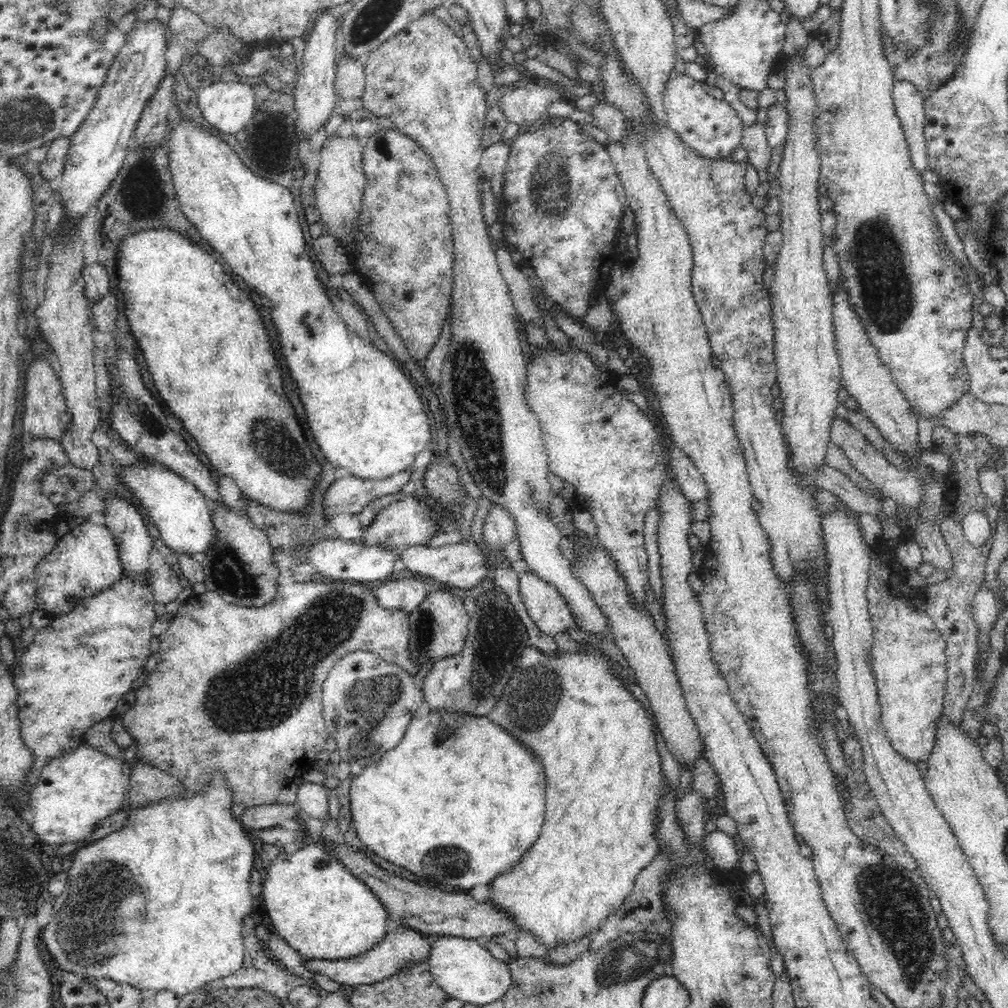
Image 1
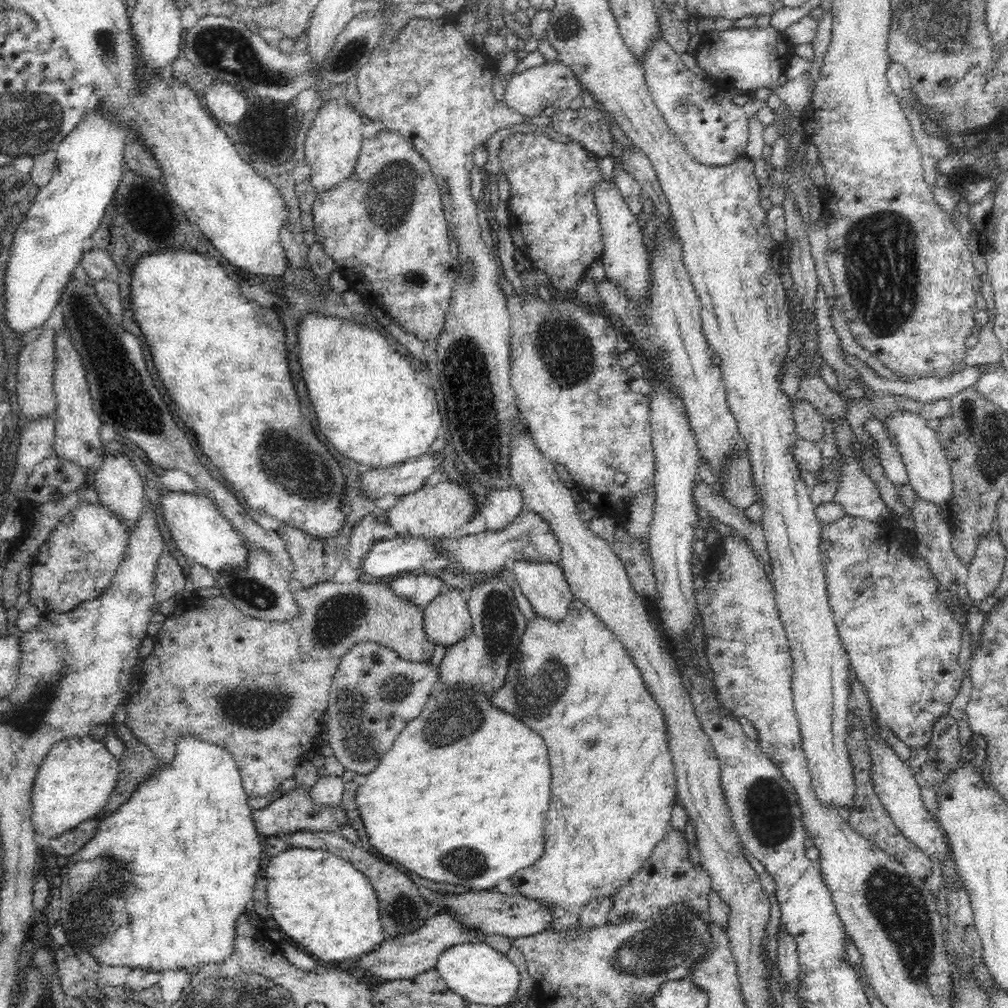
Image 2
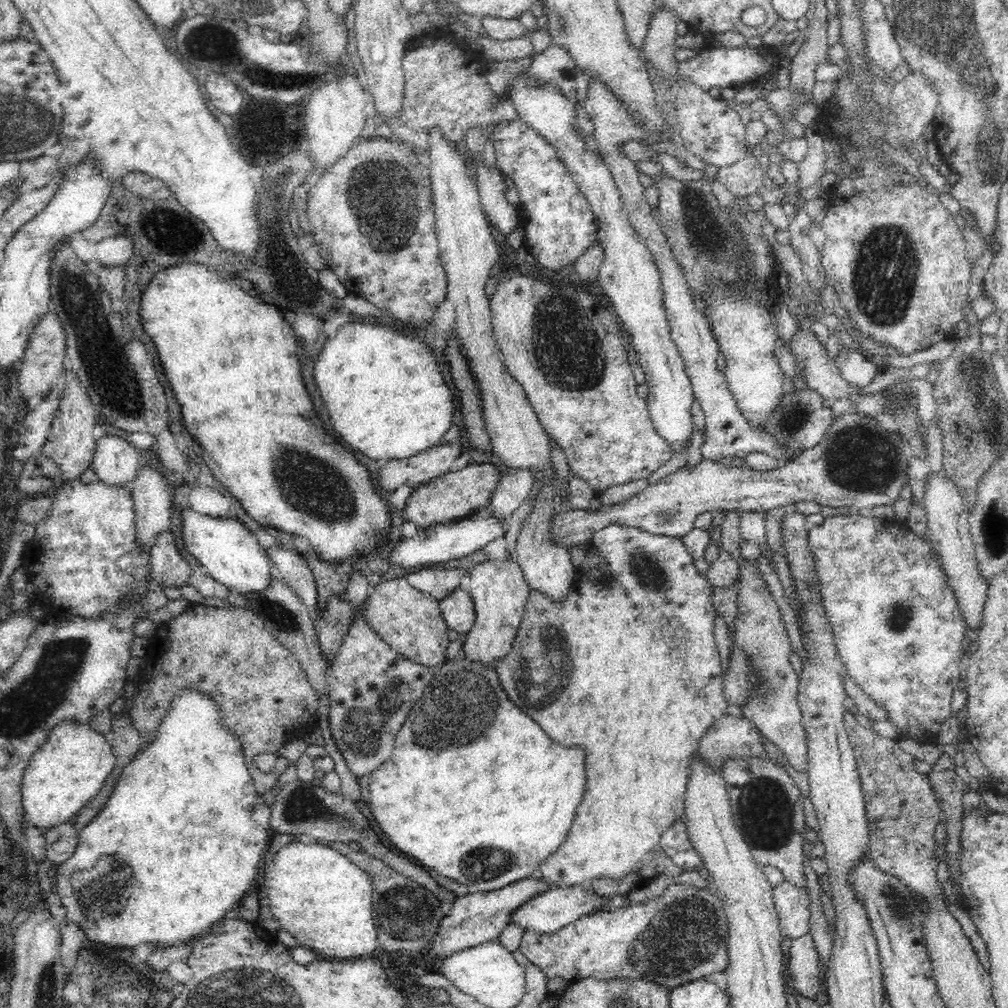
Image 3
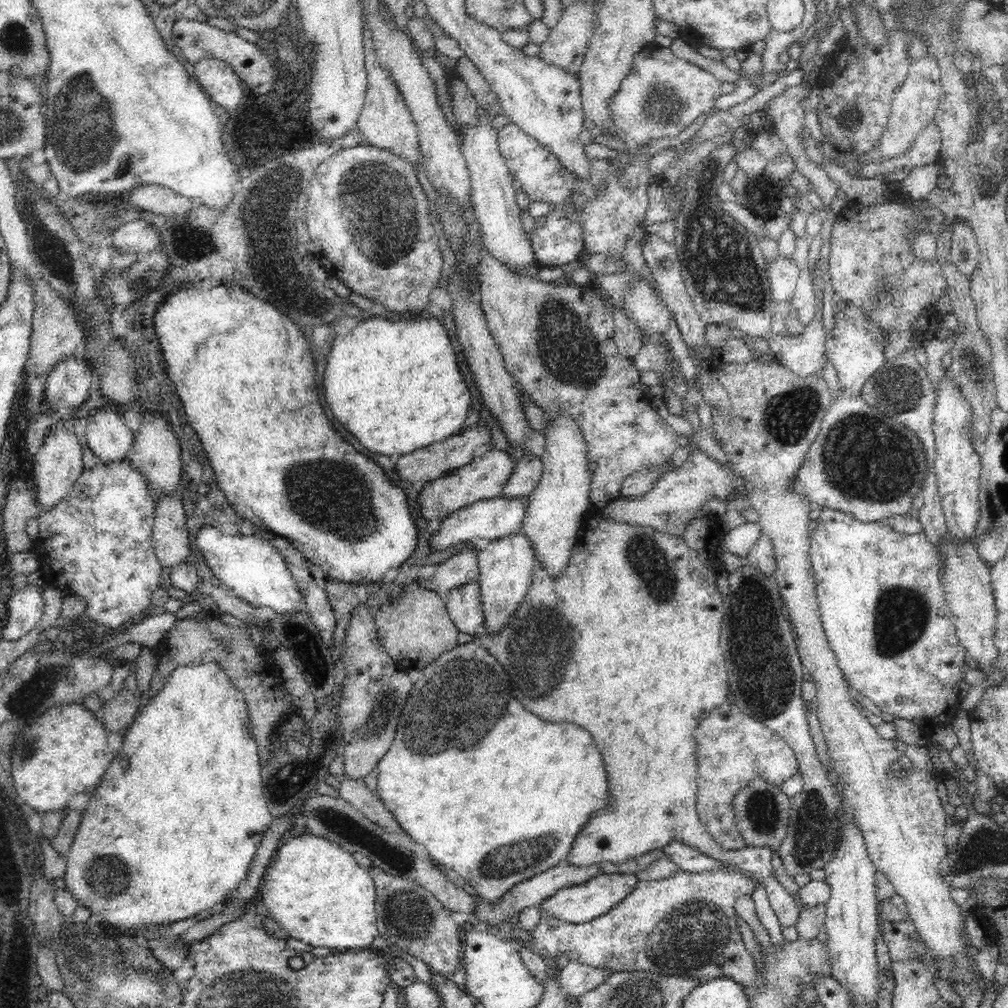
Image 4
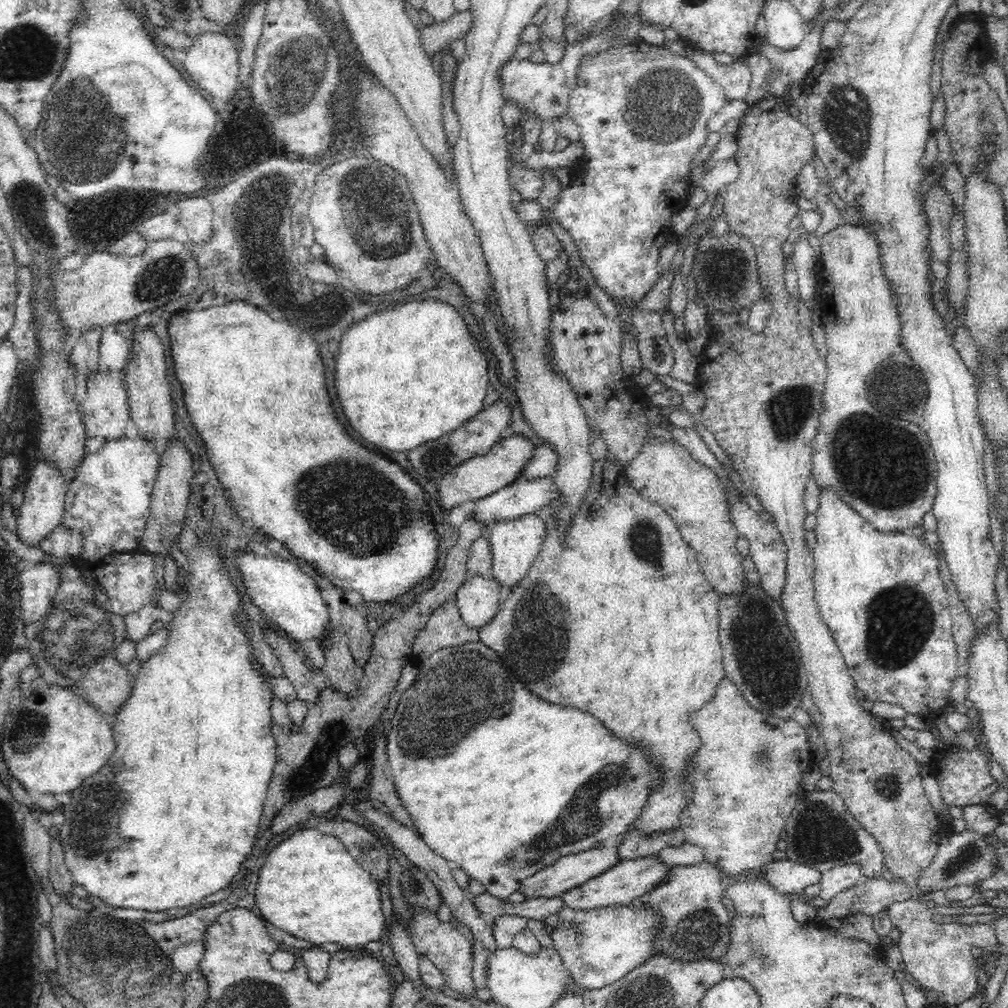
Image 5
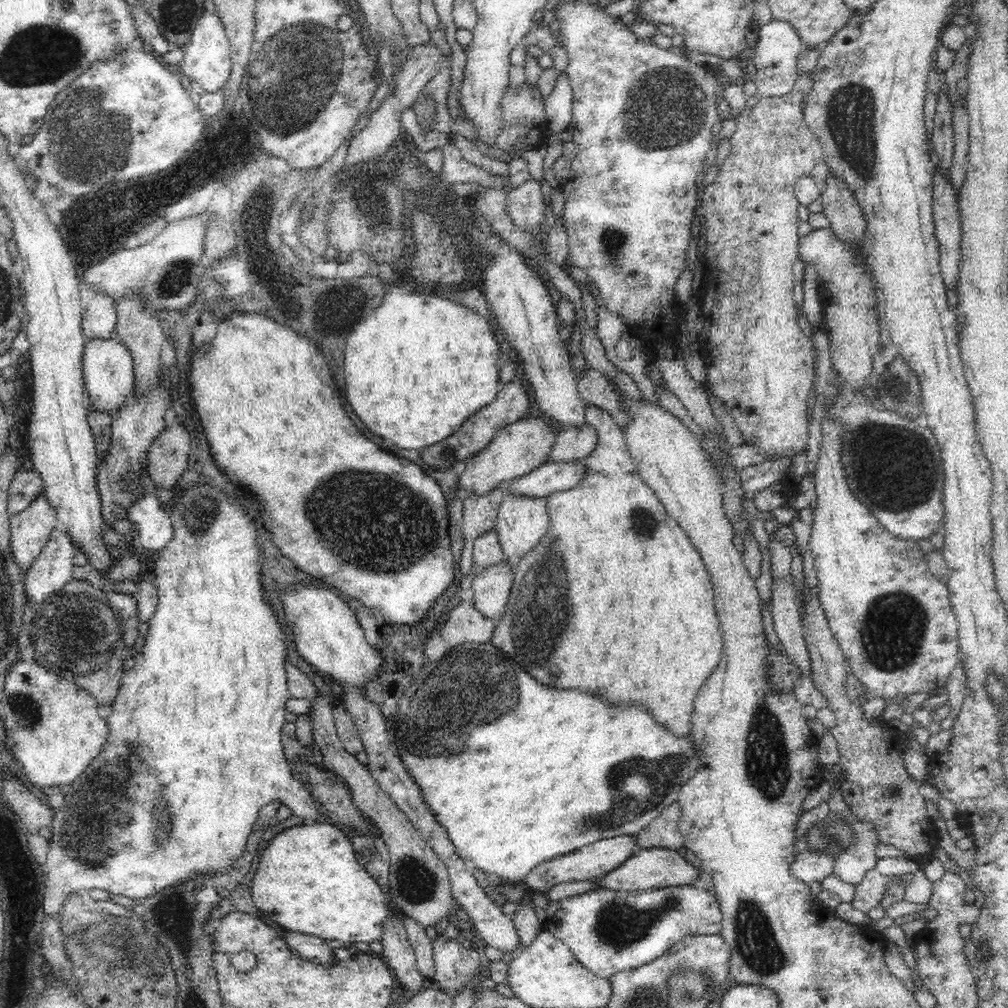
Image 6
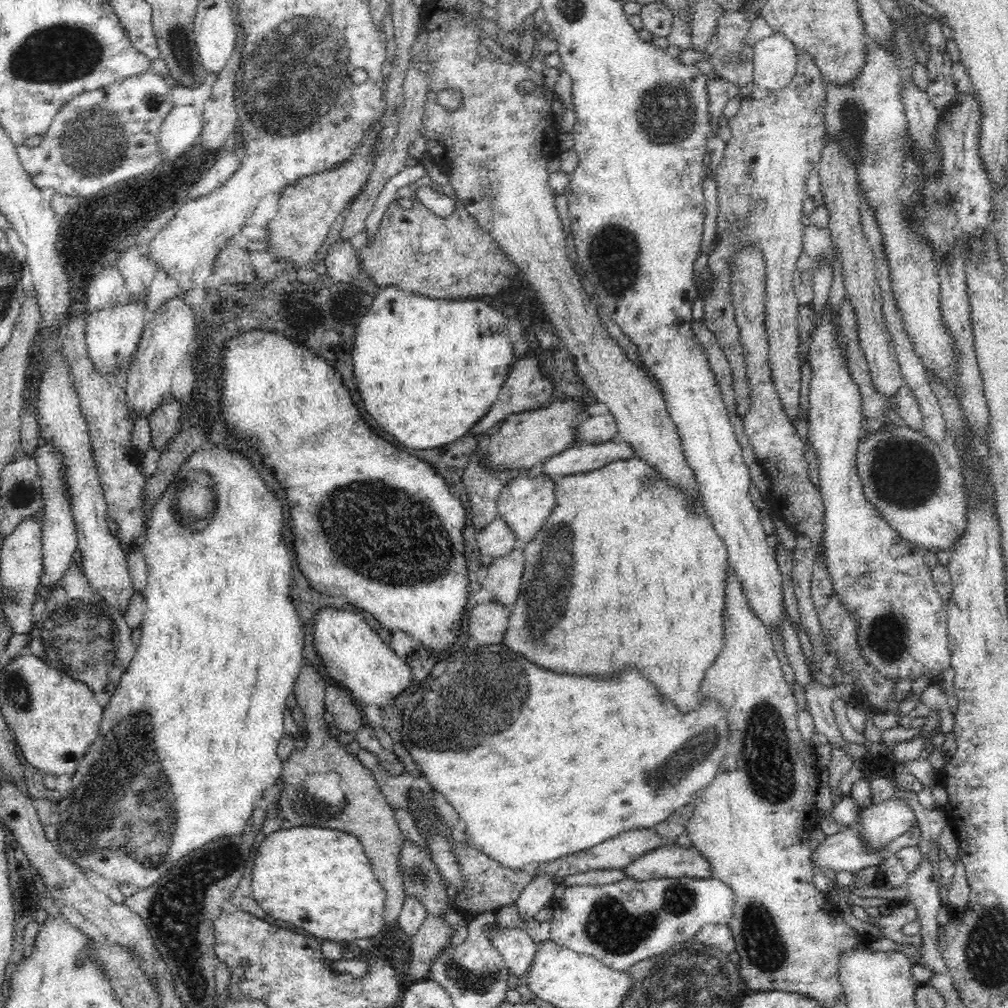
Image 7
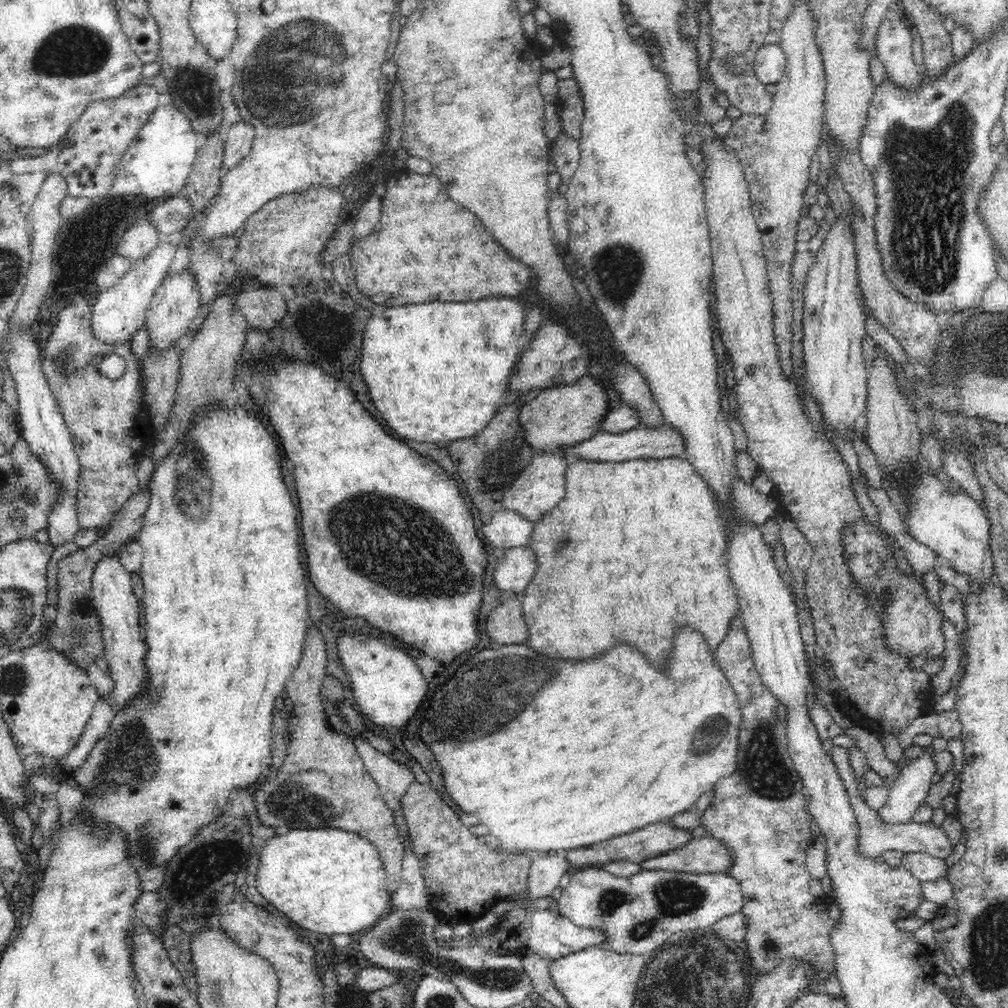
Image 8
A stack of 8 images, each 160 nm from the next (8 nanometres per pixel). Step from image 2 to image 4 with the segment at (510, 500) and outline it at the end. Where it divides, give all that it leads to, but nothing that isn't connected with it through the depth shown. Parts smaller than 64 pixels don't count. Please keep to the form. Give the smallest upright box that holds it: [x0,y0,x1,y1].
[502,452,543,498]

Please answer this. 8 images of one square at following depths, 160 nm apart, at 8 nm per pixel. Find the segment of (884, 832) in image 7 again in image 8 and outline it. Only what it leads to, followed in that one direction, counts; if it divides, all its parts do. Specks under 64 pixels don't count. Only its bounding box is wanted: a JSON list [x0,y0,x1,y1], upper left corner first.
[877,752,936,824]

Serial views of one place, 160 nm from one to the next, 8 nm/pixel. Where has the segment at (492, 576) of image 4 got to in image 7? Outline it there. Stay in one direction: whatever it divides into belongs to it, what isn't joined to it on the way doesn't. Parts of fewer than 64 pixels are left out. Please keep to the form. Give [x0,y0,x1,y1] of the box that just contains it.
[497,469,556,541]

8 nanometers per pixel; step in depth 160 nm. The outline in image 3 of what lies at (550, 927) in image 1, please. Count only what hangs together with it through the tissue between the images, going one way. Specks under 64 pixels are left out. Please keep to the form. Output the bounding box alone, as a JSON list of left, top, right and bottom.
[496,524,728,887]

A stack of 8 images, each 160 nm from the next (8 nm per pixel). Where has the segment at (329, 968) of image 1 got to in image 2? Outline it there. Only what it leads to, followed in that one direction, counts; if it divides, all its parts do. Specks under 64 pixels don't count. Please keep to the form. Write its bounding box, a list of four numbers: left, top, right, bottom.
[354,910,485,981]

